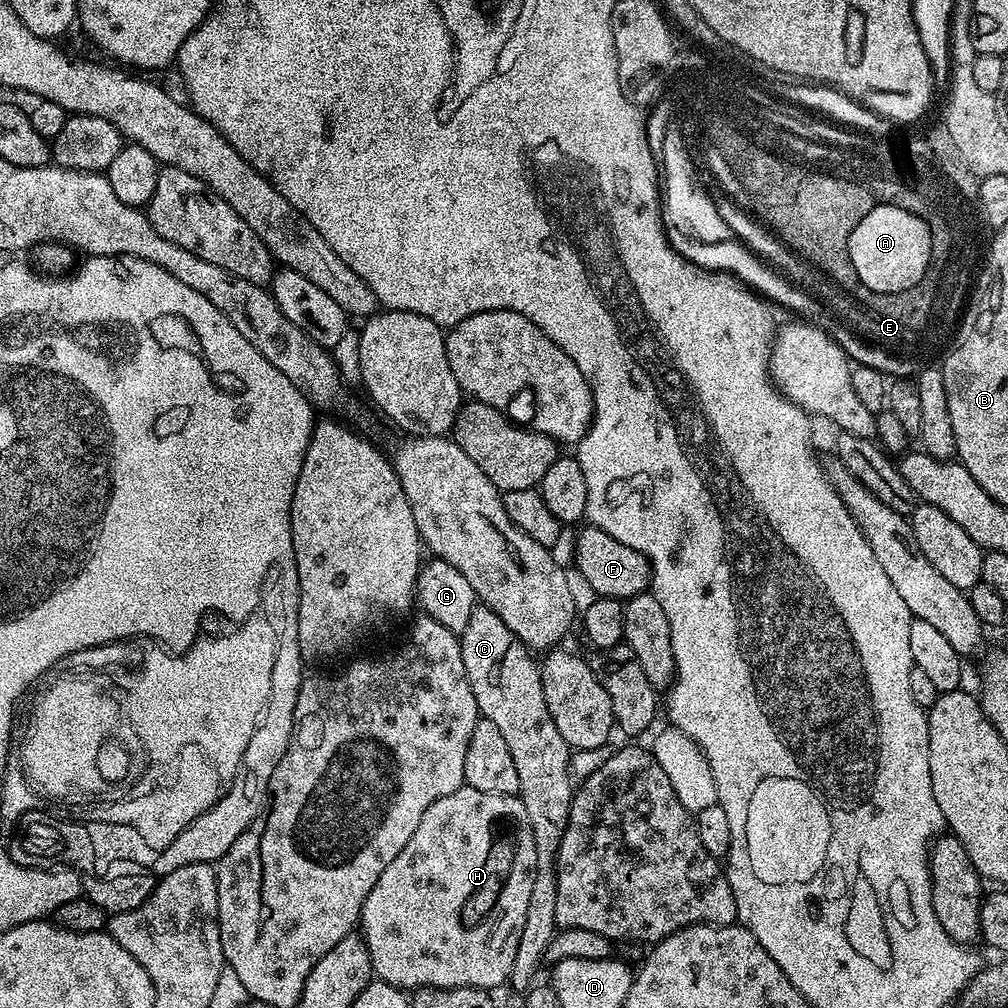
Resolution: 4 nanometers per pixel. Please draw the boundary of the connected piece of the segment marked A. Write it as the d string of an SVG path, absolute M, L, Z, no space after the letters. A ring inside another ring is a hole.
M880 209L868 216L852 238L852 255L848 258L851 270L858 270L861 278L872 288L893 291L908 287L924 272L928 260L929 231L912 216L895 209Z

